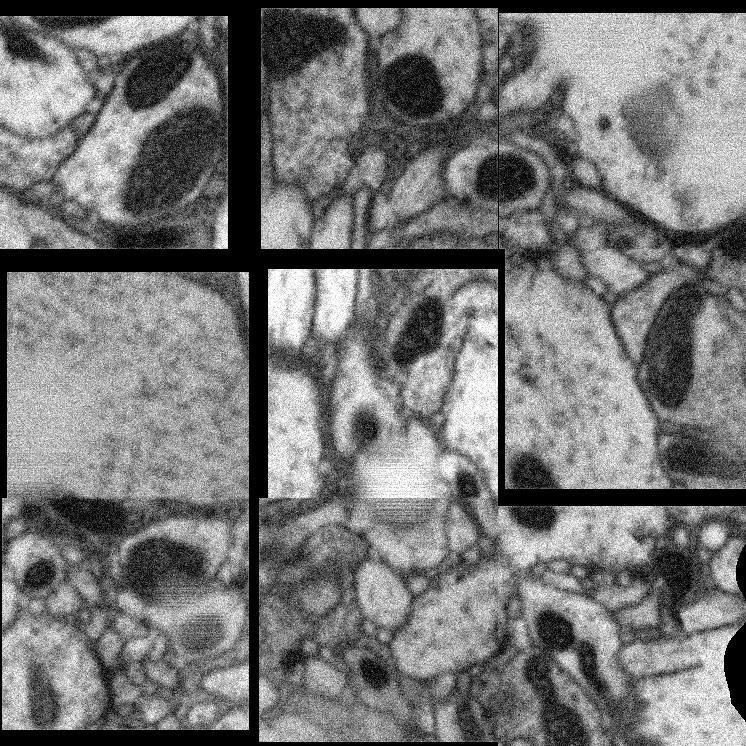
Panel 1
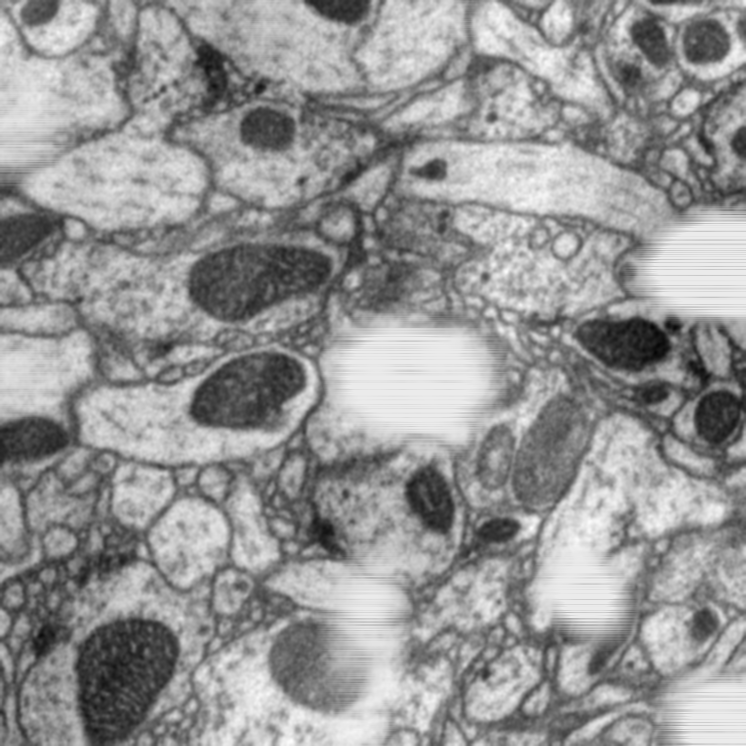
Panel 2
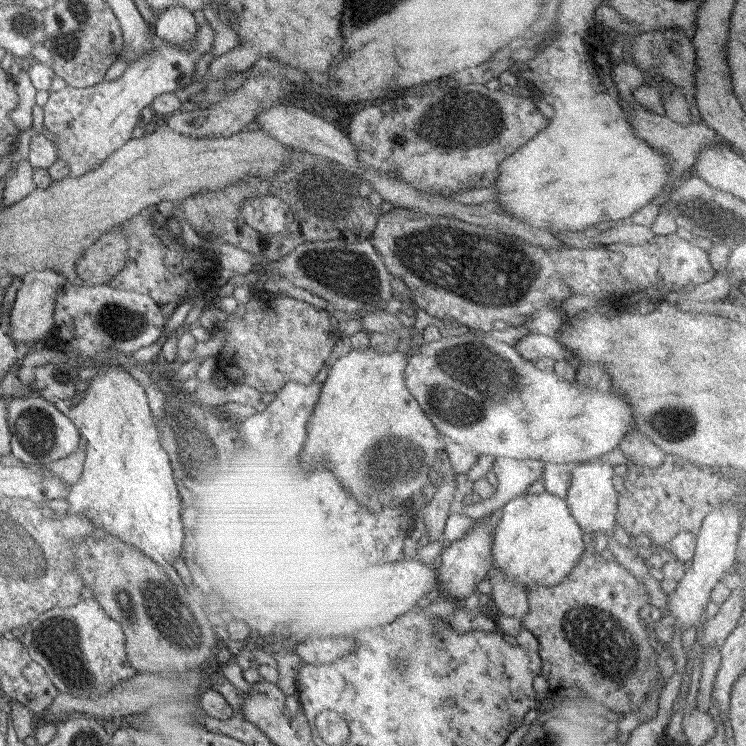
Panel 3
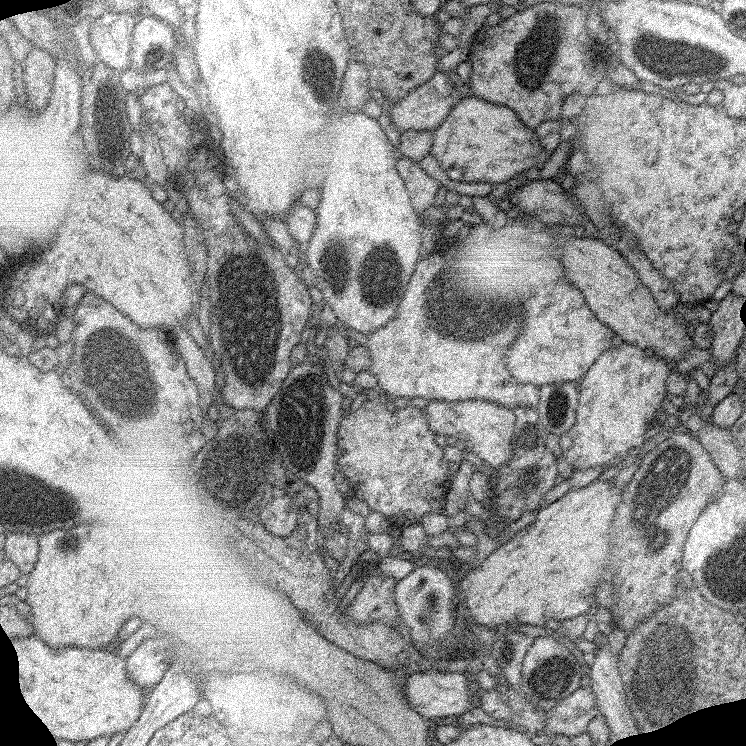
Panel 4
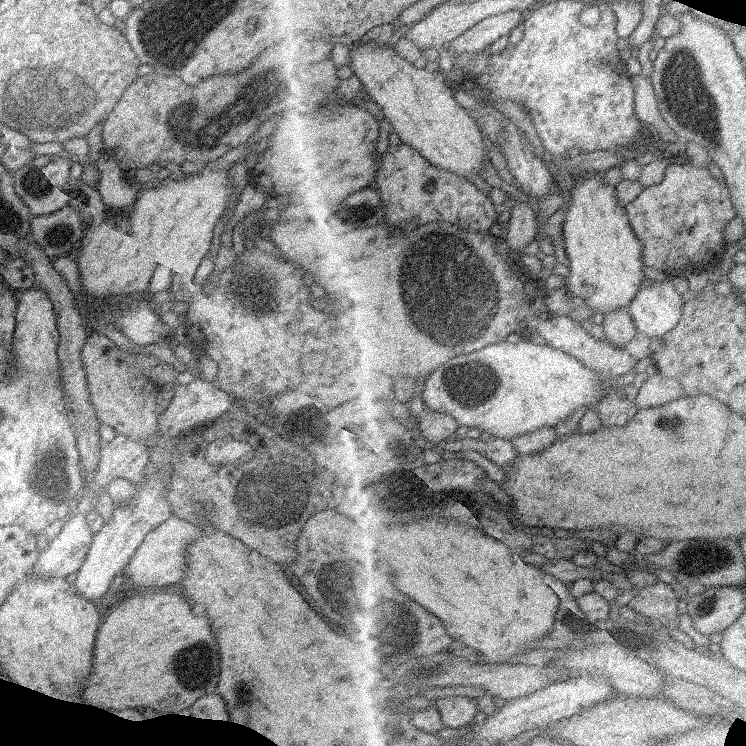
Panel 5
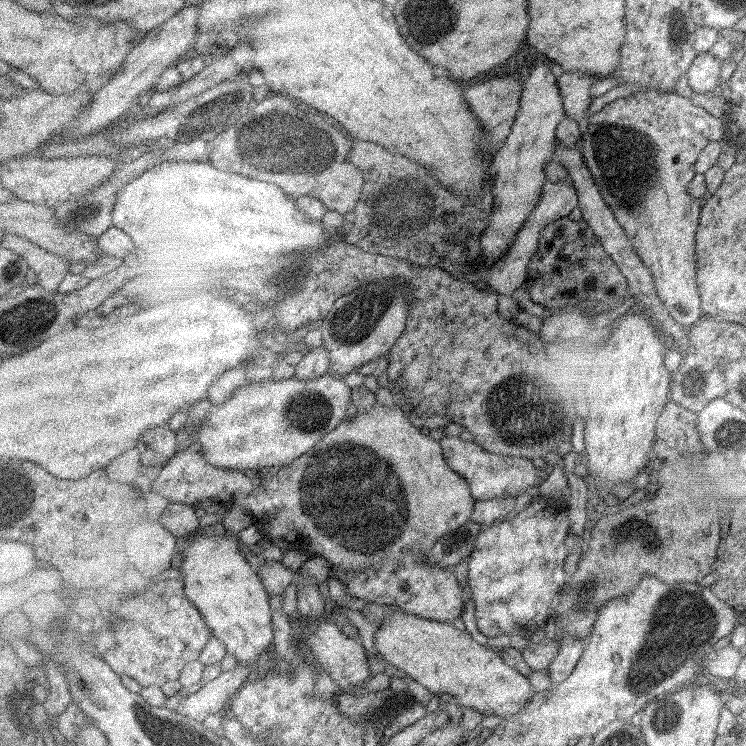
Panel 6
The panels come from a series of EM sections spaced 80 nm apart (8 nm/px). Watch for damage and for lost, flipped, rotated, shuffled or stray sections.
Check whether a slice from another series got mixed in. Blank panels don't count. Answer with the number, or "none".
1

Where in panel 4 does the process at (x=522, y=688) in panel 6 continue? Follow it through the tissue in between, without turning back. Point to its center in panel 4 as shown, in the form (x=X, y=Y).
(x=612, y=289)

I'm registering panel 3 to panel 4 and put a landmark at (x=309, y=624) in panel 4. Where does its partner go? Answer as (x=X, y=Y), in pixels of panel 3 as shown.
(x=155, y=203)

